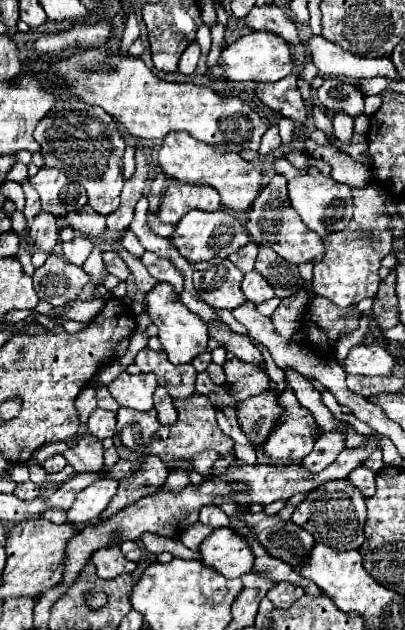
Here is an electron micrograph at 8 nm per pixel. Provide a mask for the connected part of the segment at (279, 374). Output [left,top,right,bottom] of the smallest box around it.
[252,340,286,395]

